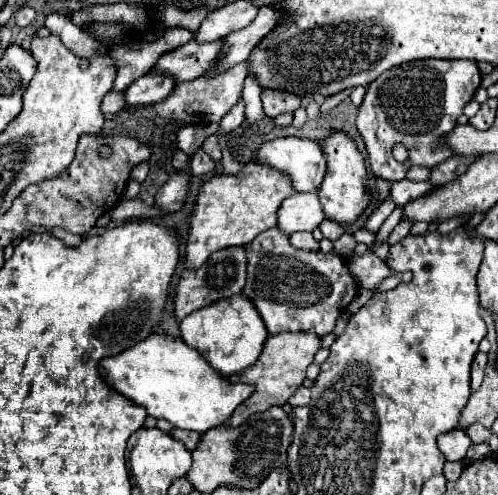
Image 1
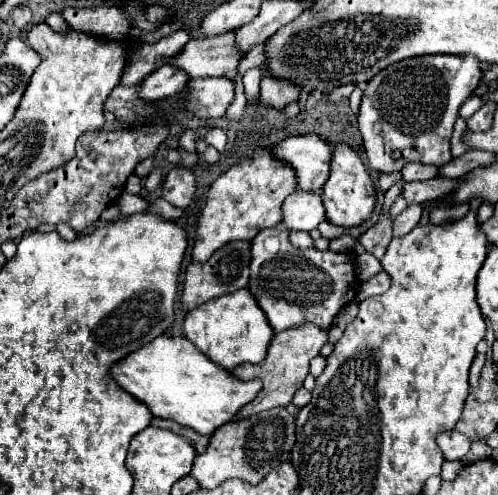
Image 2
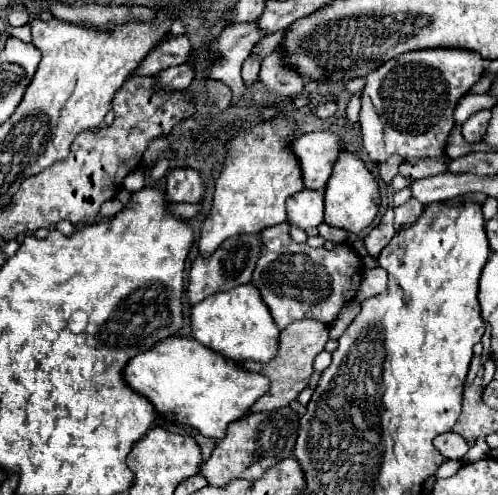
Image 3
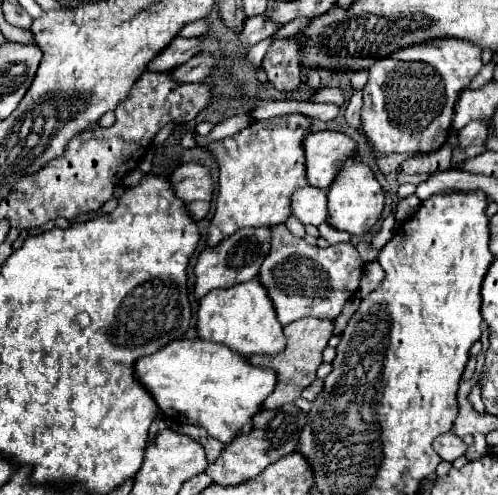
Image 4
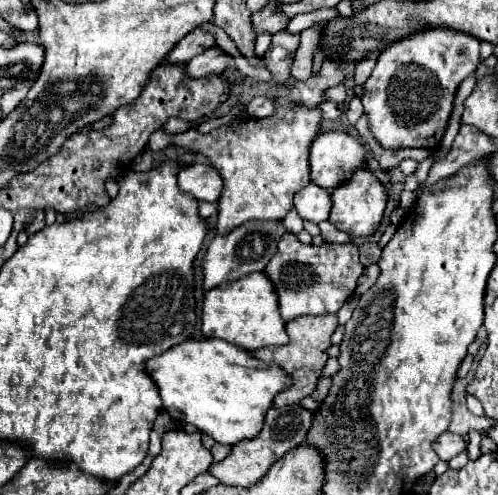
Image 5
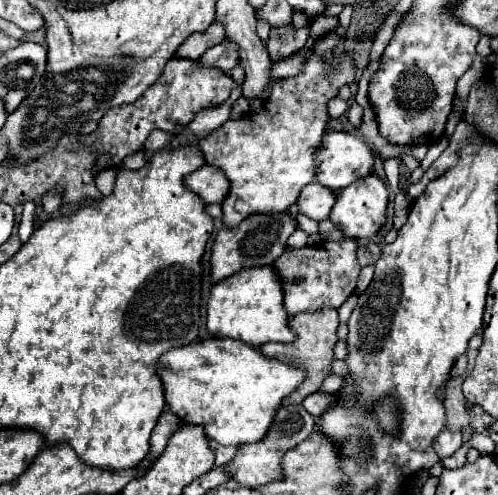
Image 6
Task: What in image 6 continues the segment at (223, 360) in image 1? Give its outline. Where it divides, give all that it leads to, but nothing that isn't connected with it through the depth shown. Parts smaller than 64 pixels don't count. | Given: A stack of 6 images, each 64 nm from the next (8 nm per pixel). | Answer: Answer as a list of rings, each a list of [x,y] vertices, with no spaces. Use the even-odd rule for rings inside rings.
[[[272,266],[250,268],[214,284],[208,300],[206,330],[218,338],[234,338],[252,348],[260,348],[268,342],[292,342],[292,330],[288,328],[288,314],[284,312],[284,296],[280,296],[280,282]]]

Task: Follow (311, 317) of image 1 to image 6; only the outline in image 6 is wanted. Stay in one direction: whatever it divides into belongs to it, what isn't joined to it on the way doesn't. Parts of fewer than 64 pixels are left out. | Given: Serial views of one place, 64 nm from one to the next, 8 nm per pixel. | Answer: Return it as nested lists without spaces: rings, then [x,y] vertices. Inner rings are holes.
[[[344,238],[340,242],[320,242],[318,246],[292,248],[286,244],[280,258],[274,260],[272,268],[276,270],[282,292],[284,292],[284,310],[288,316],[300,312],[318,312],[322,308],[340,308],[342,302],[354,294],[356,278],[362,266],[356,260],[356,240]]]

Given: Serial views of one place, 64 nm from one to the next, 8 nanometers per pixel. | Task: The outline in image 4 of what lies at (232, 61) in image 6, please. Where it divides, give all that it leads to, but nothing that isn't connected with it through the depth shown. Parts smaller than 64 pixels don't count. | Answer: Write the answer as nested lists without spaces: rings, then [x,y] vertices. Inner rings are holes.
[[[202,54],[202,56],[194,56],[192,60],[188,60],[186,64],[174,68],[170,72],[170,76],[180,82],[180,84],[190,84],[190,82],[202,82],[204,76],[208,76],[214,68],[214,60],[210,54]]]

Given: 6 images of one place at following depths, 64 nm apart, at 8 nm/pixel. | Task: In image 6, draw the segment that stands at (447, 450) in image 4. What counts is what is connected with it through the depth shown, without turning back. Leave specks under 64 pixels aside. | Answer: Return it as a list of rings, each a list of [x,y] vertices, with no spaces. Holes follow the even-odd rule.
[[[442,430],[436,440],[434,440],[434,450],[440,456],[440,460],[452,456],[456,450],[460,450],[464,444],[462,432],[450,432],[450,430]]]

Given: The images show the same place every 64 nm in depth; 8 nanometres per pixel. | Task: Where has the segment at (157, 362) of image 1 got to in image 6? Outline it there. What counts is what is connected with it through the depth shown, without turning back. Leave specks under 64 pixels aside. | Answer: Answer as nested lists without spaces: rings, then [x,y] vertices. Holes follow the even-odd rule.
[[[224,338],[172,348],[160,356],[156,372],[164,386],[168,410],[188,424],[204,426],[206,436],[224,446],[262,440],[282,398],[304,380],[302,368],[268,360],[256,348]]]

